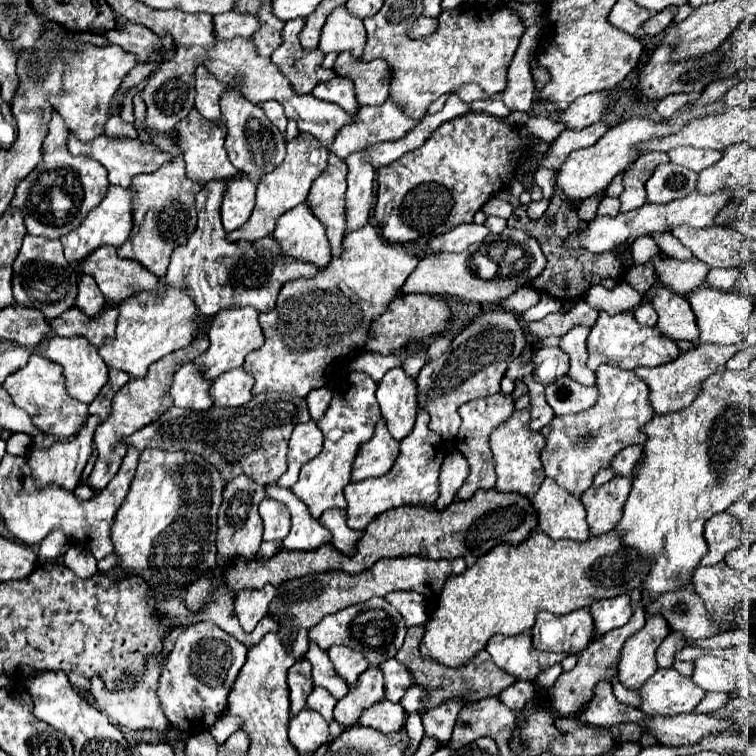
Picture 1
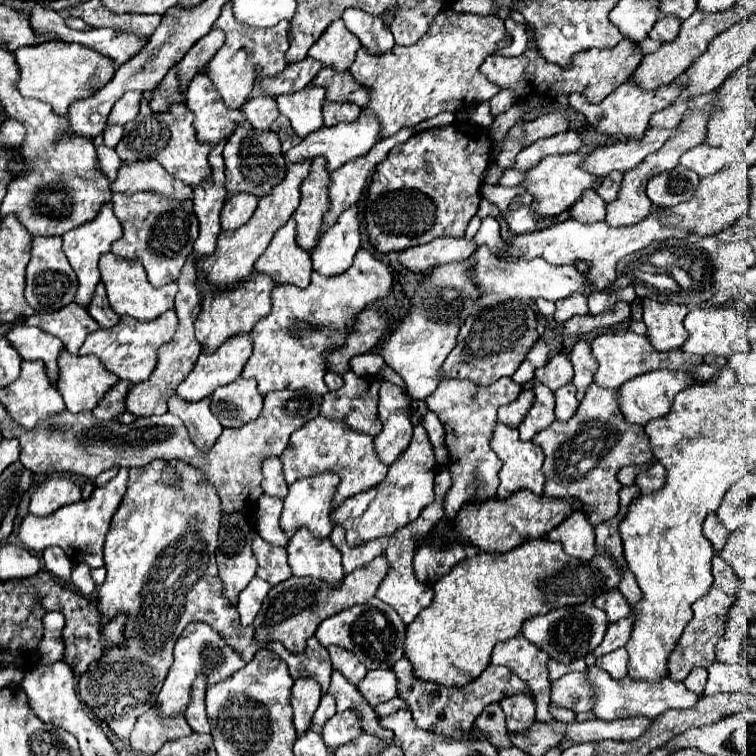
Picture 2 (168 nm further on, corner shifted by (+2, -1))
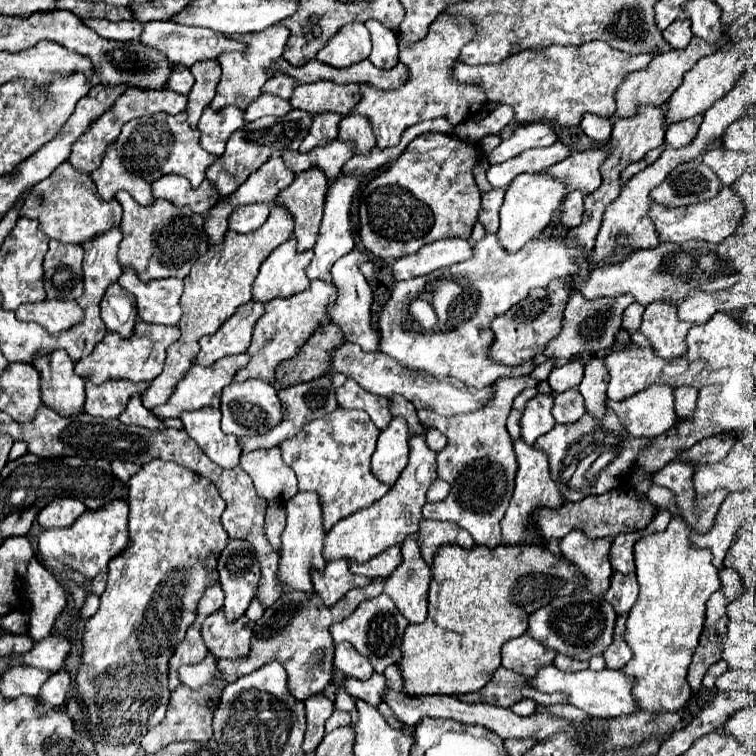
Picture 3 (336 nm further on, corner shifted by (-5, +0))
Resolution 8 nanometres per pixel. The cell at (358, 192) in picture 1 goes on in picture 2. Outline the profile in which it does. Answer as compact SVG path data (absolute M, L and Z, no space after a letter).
M358 207L344 209L336 223L322 235L316 251L312 253L314 269L322 275L342 273L352 265L352 257L360 247L360 221Z

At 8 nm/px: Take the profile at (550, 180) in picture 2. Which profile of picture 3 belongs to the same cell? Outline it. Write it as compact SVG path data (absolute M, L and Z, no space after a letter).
M521 174L517 176L505 194L505 202L501 206L501 226L497 230L497 238L507 252L517 252L529 240L537 238L551 222L553 214L559 208L561 200L567 196L569 188L565 188L559 180L551 180L551 176L541 174Z

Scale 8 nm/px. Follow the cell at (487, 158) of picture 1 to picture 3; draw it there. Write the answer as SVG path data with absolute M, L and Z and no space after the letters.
M421 134L397 158L393 166L375 176L361 192L359 200L359 238L377 258L401 258L417 252L421 246L441 238L469 238L481 208L481 192L473 180L473 166L481 154L479 144L463 142L453 134Z

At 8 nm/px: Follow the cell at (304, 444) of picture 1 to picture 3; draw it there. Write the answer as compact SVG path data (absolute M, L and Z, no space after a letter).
M337 408L335 412L305 424L297 436L283 440L279 446L283 462L297 474L299 492L317 492L323 508L325 532L329 532L341 518L369 508L387 494L389 488L371 472L371 456L375 452L377 438L379 430L365 412Z

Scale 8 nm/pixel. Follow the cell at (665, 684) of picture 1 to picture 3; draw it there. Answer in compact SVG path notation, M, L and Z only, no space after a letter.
M549 664L545 668L541 668L533 678L529 678L529 684L545 694L553 694L553 692L561 692L567 696L567 704L585 710L589 716L603 716L603 718L611 718L611 716L621 716L621 714L629 714L639 710L633 696L631 696L631 688L633 688L633 678L625 676L621 670L601 670L601 672L593 672L593 670L581 670L581 672L563 672L559 668L555 668L555 664Z

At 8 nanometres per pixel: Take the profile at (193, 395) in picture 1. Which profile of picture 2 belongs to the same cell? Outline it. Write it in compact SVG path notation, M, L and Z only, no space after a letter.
M176 393L168 401L168 411L178 415L184 425L190 431L192 441L196 441L198 447L210 449L210 445L216 441L218 433L222 433L220 421L212 415L210 411L210 399L200 399L200 401L184 401Z

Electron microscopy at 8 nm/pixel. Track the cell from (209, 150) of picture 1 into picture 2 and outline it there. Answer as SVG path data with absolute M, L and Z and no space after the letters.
M146 99L140 103L140 113L136 119L124 125L126 133L122 141L116 145L118 155L122 161L134 161L134 159L146 159L154 157L160 161L162 167L168 169L168 173L182 183L196 187L198 183L206 181L212 175L212 167L208 161L208 153L212 151L210 143L202 143L196 139L196 129L194 129L194 113L186 105L176 105L170 109L170 113L152 113L148 107Z

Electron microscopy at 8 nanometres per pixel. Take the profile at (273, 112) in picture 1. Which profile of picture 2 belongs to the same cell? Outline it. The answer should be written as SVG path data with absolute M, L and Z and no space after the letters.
M270 97L250 99L248 103L242 105L242 111L254 129L270 129L274 119L278 119L280 115L276 99L270 99Z

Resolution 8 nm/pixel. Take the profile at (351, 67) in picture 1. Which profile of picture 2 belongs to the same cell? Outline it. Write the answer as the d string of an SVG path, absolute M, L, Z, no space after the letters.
M322 67L312 85L326 87L326 97L330 101L350 101L360 107L370 103L370 89L354 81L350 71L336 71L334 67Z

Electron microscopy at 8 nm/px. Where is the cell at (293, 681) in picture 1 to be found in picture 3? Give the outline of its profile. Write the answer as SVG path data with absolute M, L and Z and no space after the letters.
M313 694L309 700L305 700L307 710L307 732L303 740L305 754L313 754L317 750L317 744L321 744L325 736L325 722L333 714L333 702L325 696Z

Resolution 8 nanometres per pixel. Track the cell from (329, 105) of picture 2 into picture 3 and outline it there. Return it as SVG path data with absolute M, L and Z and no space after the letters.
M345 116L341 120L339 140L353 142L353 154L369 154L375 148L371 124L363 116Z

